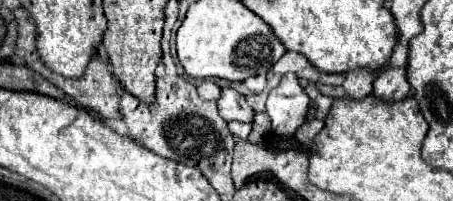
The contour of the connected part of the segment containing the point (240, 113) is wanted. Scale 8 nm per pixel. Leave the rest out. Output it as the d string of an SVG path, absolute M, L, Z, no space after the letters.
M222 88L222 96L218 100L218 110L226 122L232 122L232 120L252 122L254 120L254 108L234 88Z

